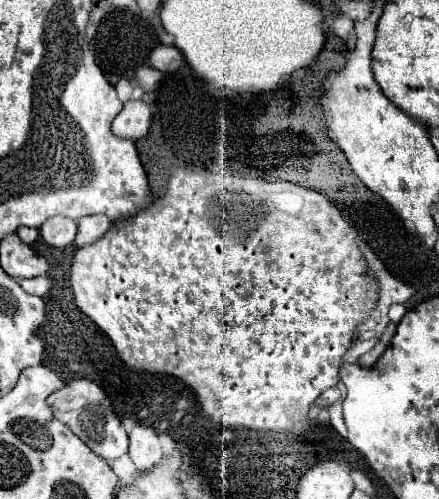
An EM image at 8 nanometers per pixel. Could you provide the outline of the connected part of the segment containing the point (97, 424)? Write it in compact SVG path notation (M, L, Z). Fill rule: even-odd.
M74 379L74 381L66 383L60 391L52 393L48 397L48 405L52 407L54 419L68 425L72 429L72 433L78 435L98 457L102 457L106 461L114 461L114 459L126 455L128 435L126 435L120 419L116 417L112 405L110 405L110 399L96 383L92 383L88 379Z

